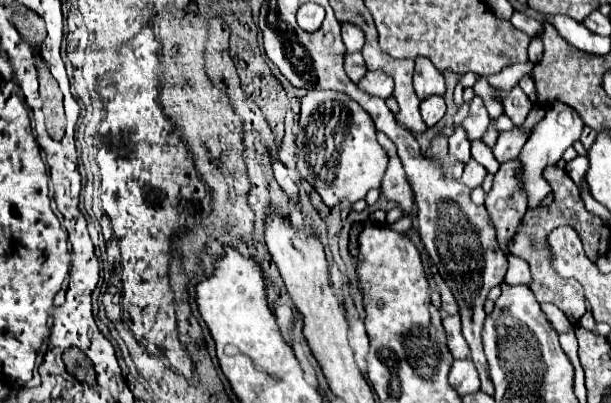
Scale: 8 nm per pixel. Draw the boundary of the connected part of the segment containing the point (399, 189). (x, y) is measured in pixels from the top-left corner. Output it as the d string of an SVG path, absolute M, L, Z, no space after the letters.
M381 131L377 133L377 141L389 155L389 165L387 165L383 183L381 183L381 193L385 195L387 201L393 201L395 207L399 207L405 217L411 217L411 213L413 213L413 191L405 179L405 171L401 167L399 157L397 157L397 149L391 143L391 139L387 139L387 135Z

